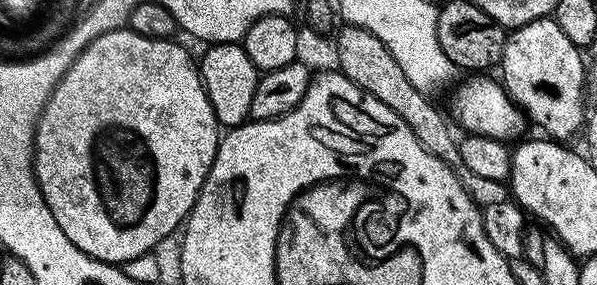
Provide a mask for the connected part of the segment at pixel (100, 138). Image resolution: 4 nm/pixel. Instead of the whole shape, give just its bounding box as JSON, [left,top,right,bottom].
[34,27,222,266]

